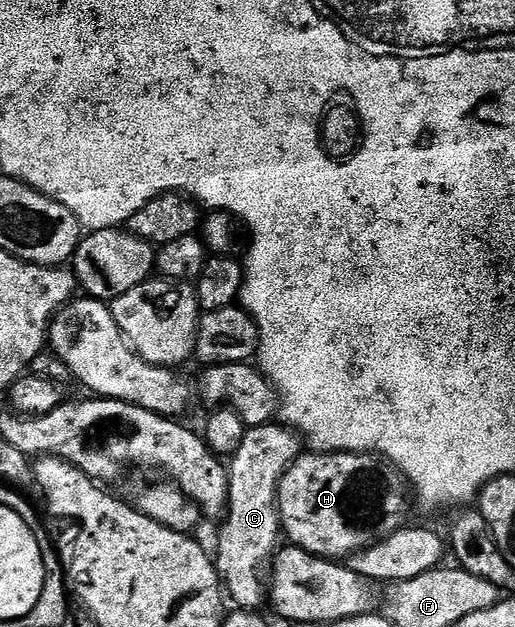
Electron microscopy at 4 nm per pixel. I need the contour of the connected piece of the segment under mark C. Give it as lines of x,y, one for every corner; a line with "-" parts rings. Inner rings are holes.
272,421
260,427
248,427
245,437
241,441
241,449
230,456
229,497
227,510
222,520
223,528
219,531
219,544
213,547
215,569
219,573
222,586
226,594
235,602
239,609
259,609
265,603
265,576
269,571
269,564
280,550
281,524
279,521
279,482
283,474
289,469
291,462
301,454
301,439
292,428

